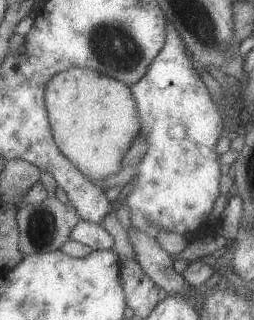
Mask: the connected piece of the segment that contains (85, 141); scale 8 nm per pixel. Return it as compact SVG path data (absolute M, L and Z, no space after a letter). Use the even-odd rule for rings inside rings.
M71 67L50 79L44 94L53 140L62 155L90 180L98 182L104 177L117 174L126 152L139 134L139 117L130 87L89 67Z

